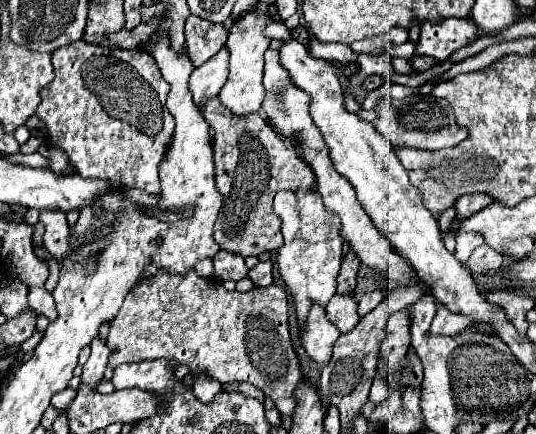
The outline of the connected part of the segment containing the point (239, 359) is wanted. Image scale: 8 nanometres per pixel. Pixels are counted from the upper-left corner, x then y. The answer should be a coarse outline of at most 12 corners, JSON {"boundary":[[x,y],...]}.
{"boundary":[[158,274],[110,322],[108,368],[170,360],[248,382],[302,382],[288,296]]}

